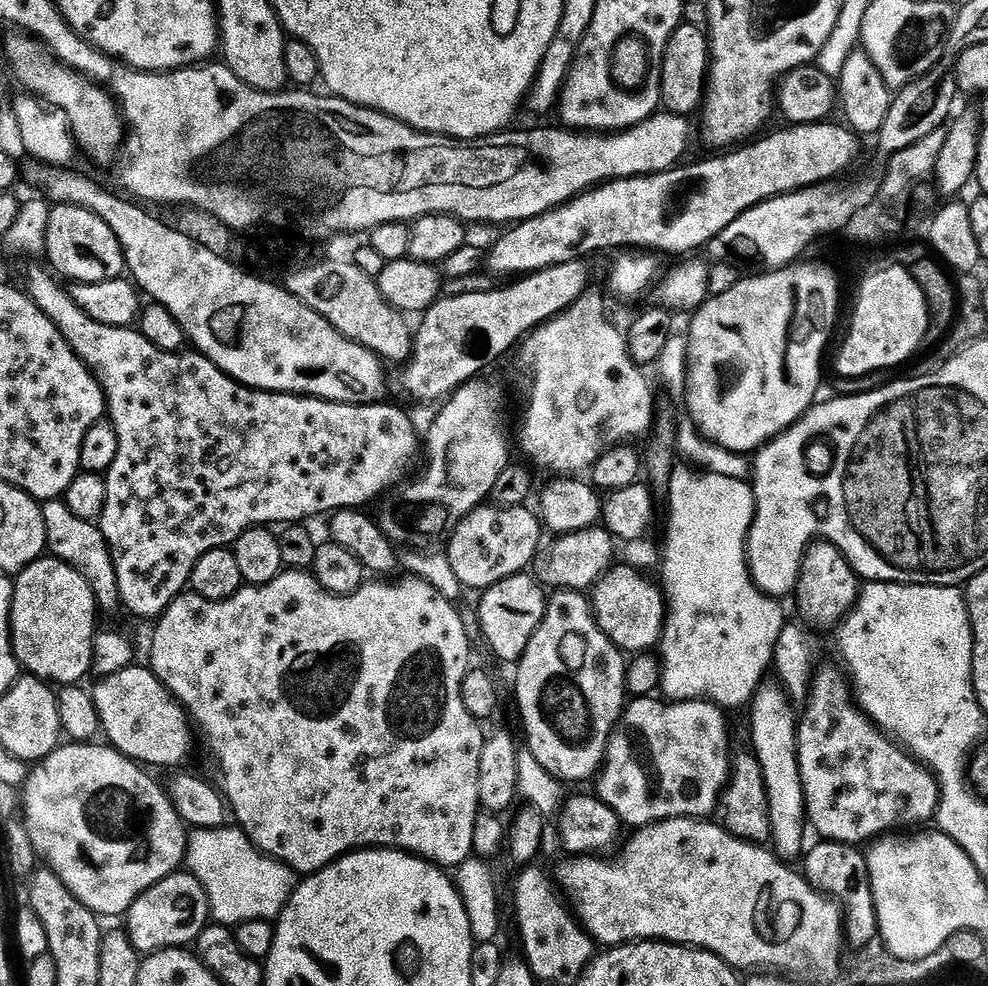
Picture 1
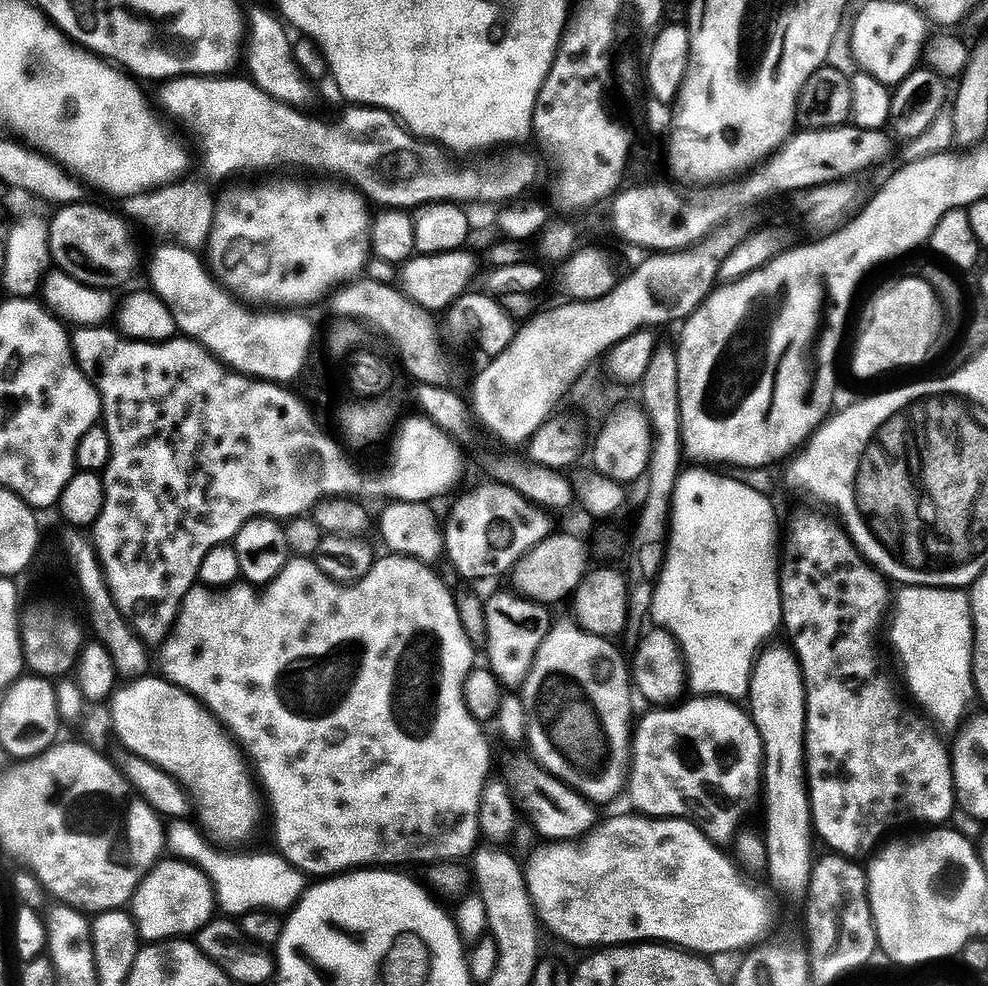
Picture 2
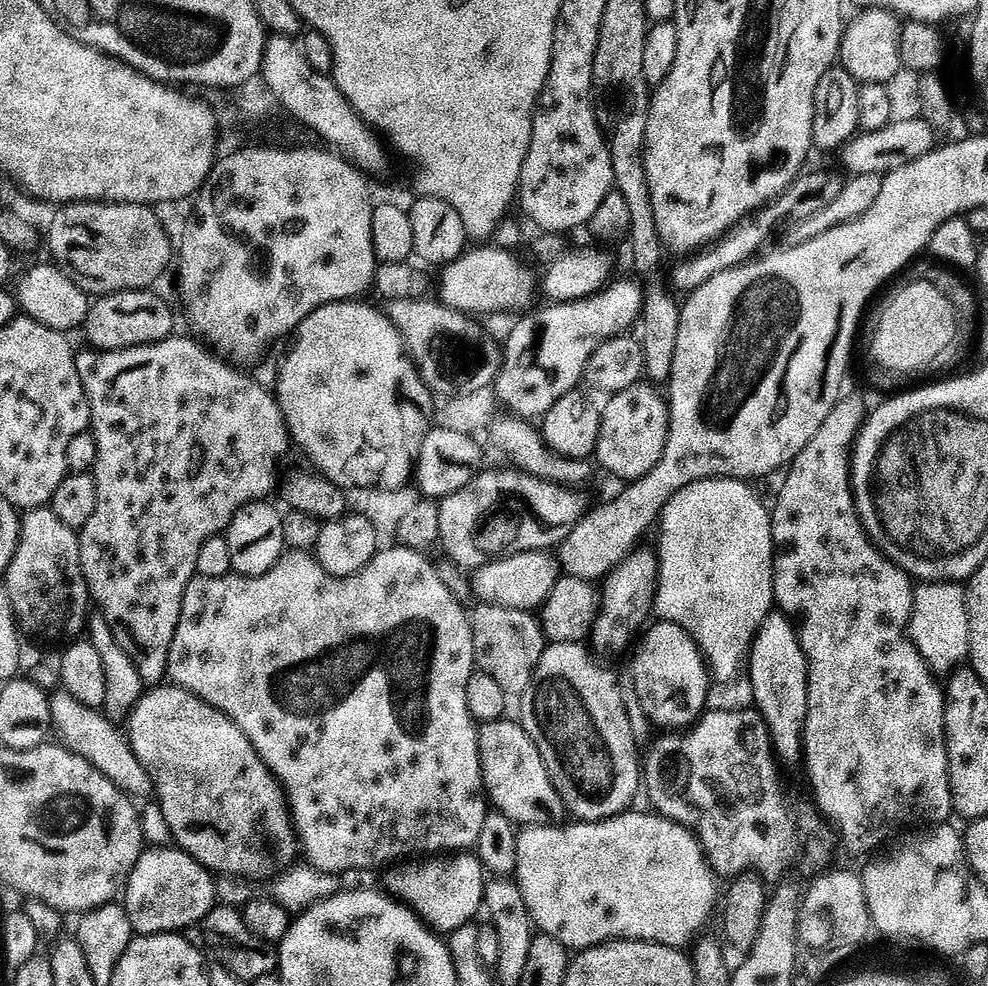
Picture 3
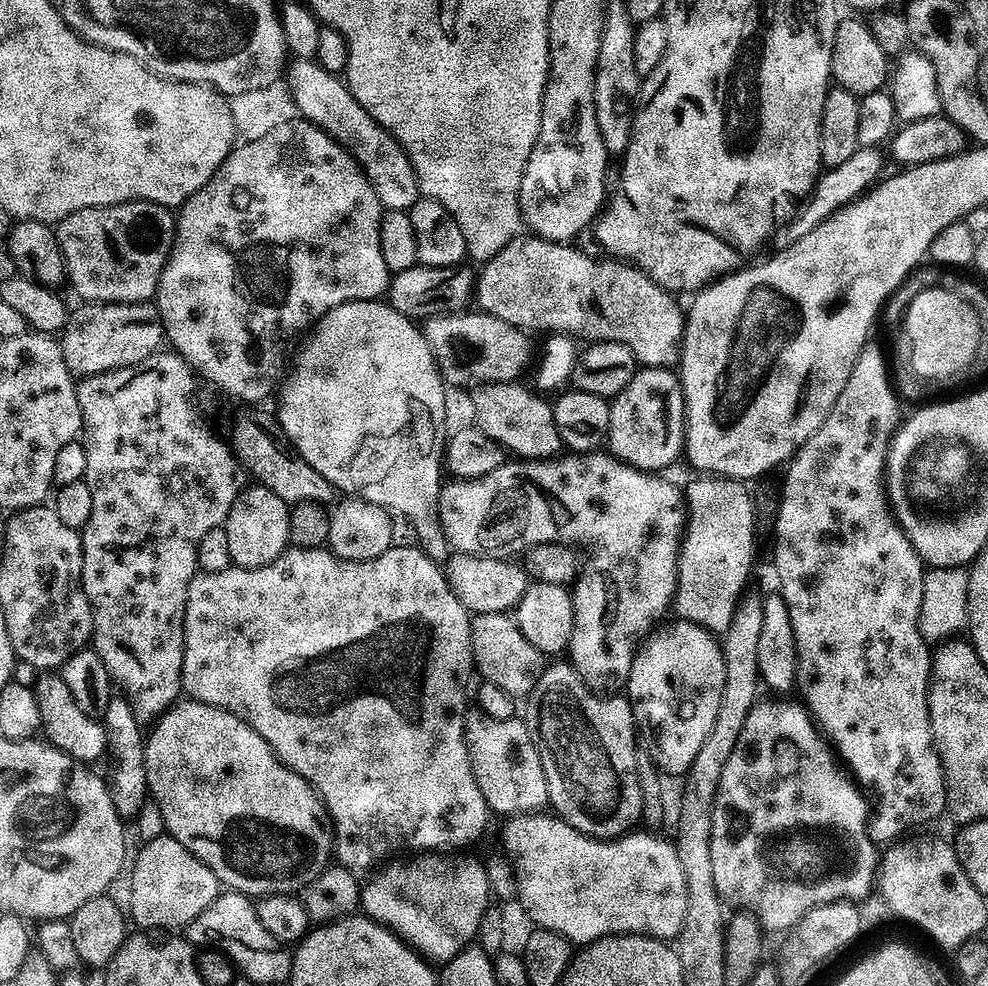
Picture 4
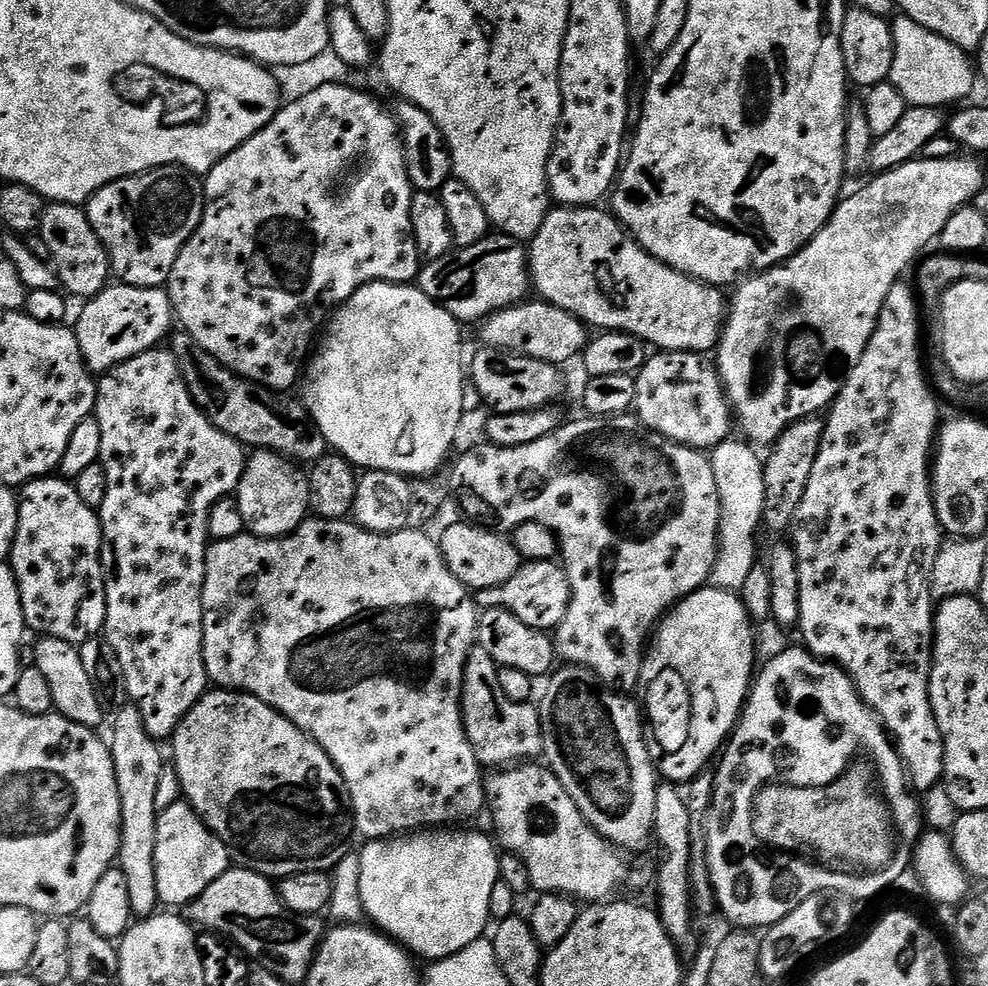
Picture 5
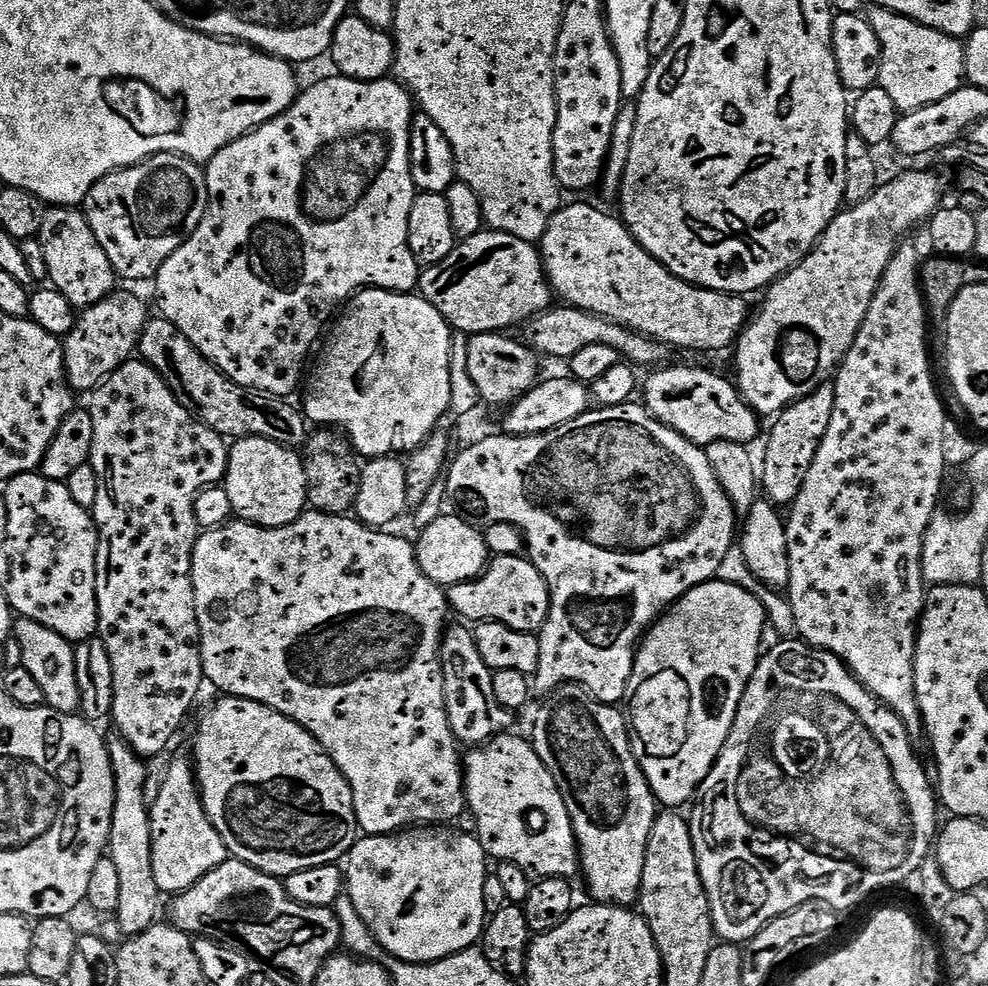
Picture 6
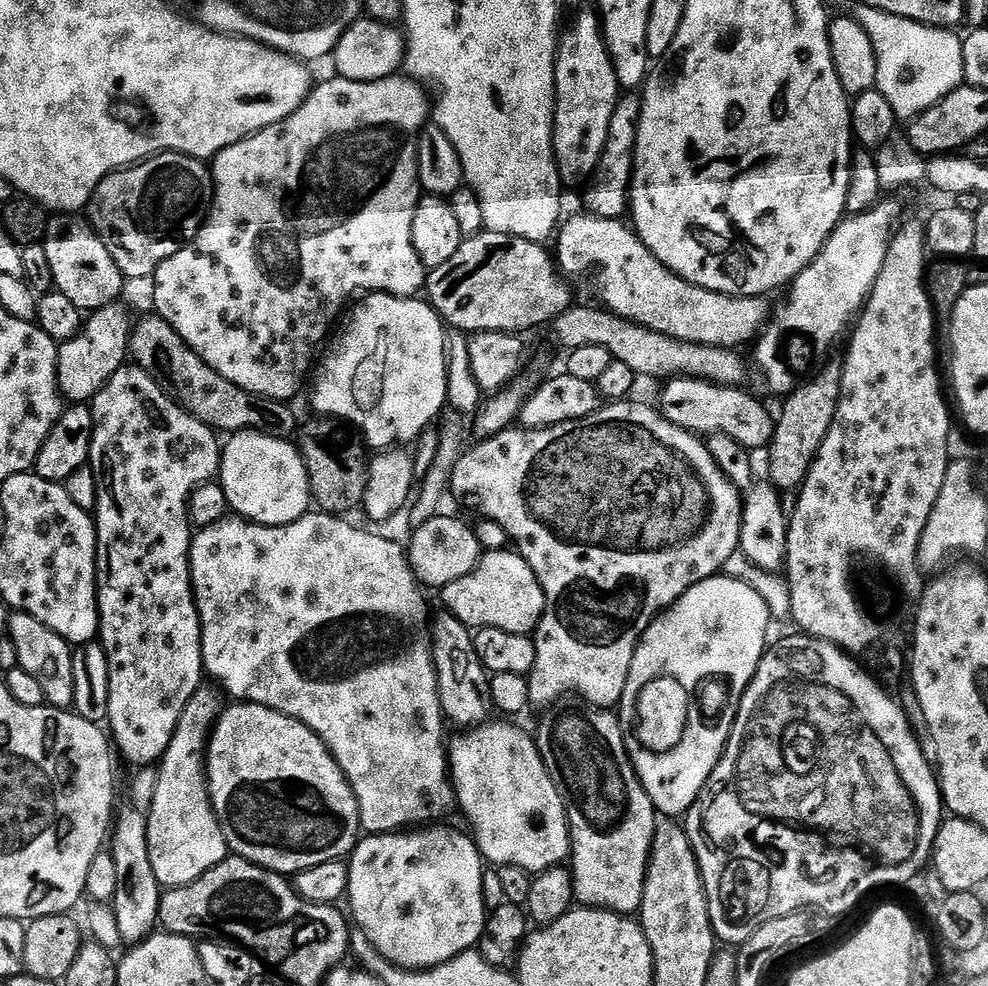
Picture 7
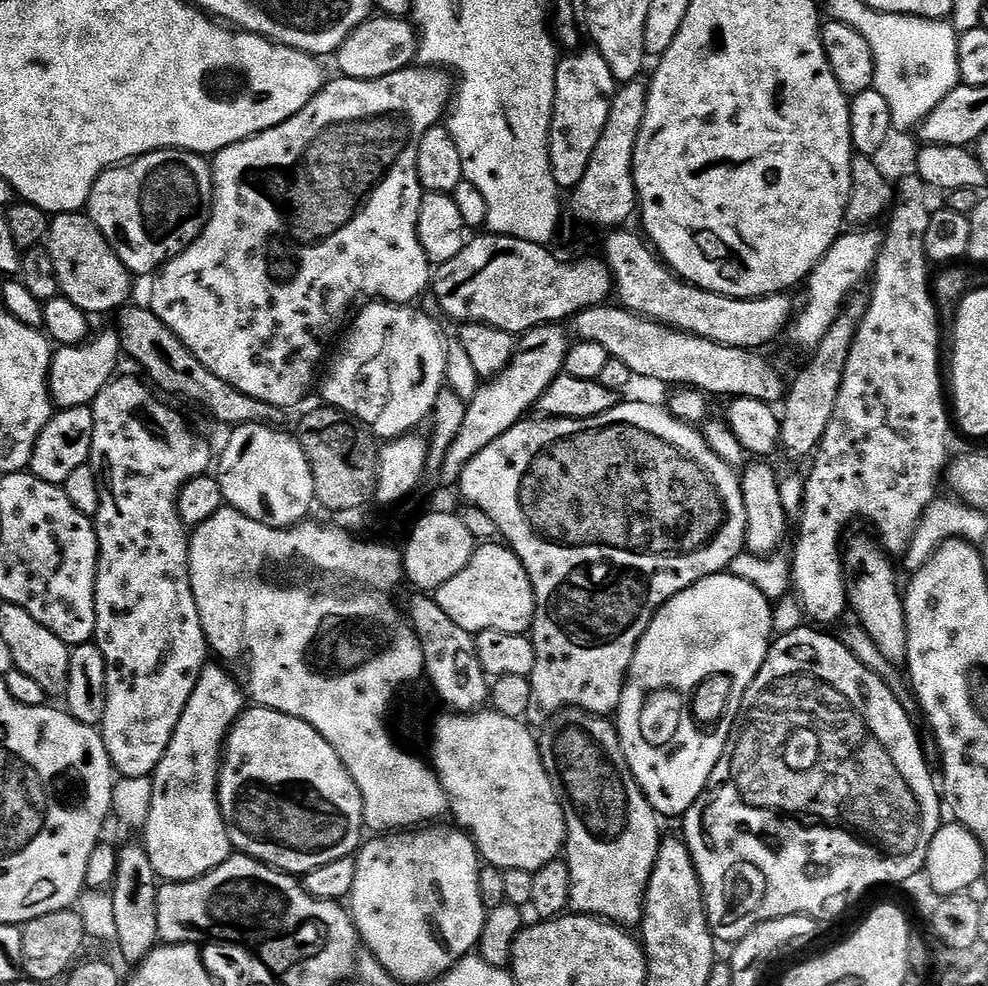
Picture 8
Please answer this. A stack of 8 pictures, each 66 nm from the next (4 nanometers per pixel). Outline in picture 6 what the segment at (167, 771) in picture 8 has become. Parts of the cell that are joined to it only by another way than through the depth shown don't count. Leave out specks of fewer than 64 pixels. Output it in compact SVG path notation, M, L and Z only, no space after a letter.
M180 756L168 768L168 773L163 773L160 781L160 793L156 800L151 801L150 811L152 814L152 861L154 862L154 882L162 882L162 876L168 872L176 872L176 886L186 885L186 872L192 872L192 881L199 882L210 870L214 870L225 860L229 859L228 847L224 839L218 834L218 830L212 824L204 809L204 799L200 796L200 785L196 782L194 764L191 759Z

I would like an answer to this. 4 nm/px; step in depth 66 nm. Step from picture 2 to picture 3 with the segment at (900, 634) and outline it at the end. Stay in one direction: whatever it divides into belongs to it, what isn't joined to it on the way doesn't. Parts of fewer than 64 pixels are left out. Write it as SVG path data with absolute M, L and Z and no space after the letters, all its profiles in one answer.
M921 583L916 588L912 620L907 633L933 673L951 673L969 659L968 597L959 583Z

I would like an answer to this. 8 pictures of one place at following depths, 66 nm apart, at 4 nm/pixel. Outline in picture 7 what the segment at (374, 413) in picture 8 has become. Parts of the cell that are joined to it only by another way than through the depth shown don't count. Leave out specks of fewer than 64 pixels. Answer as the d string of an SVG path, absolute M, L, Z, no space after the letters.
M373 292L361 300L364 301L353 310L336 345L327 349L329 352L324 365L323 360L319 365L321 368L316 376L312 404L319 415L333 417L359 429L369 449L388 450L393 446L408 446L411 440L418 439L431 426L432 419L436 415L439 417L449 403L446 324L436 309L423 299L420 301L420 298Z

